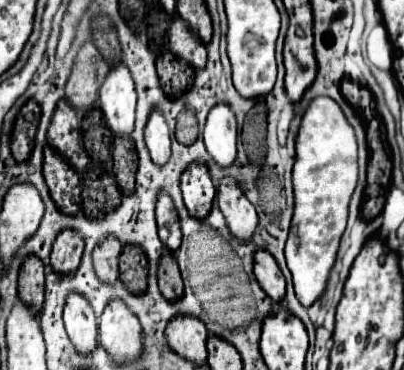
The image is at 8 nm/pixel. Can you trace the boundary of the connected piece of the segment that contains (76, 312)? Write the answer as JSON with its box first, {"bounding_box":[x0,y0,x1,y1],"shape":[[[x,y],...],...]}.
{"bounding_box":[63,292,97,354],"shape":[[[69,292],[65,300],[63,320],[67,334],[81,354],[91,354],[97,344],[97,322],[89,302],[81,292]]]}

